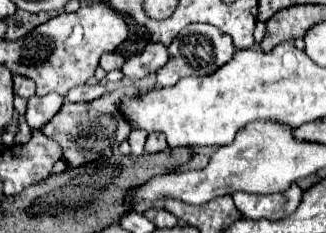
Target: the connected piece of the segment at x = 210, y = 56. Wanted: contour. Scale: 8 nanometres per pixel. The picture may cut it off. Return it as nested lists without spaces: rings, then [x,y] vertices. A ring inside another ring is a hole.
[[[193,24],[185,28],[167,48],[169,50],[169,62],[157,72],[157,84],[155,88],[167,88],[173,86],[179,78],[183,76],[201,76],[201,74],[211,74],[213,70],[221,68],[229,58],[235,54],[235,46],[231,42],[231,36],[221,32],[219,28],[211,24]]]

